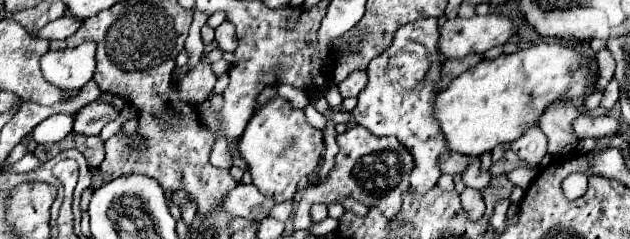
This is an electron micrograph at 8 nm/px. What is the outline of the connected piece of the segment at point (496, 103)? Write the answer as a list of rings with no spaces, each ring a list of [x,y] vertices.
[[[541,41],[511,55],[481,59],[475,67],[461,73],[437,95],[433,117],[445,135],[449,151],[463,155],[491,153],[499,143],[519,139],[555,99],[579,99],[591,87],[587,57],[561,43]]]

